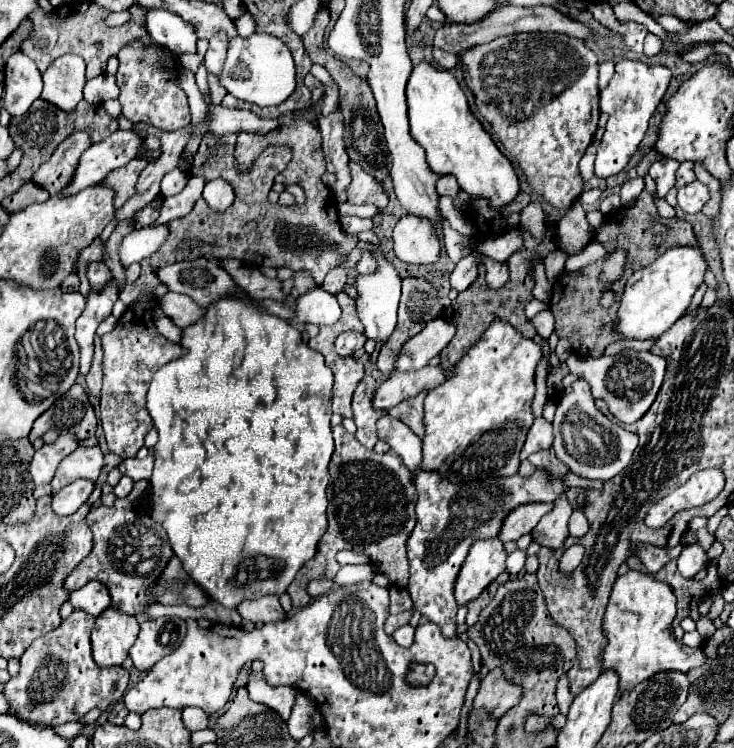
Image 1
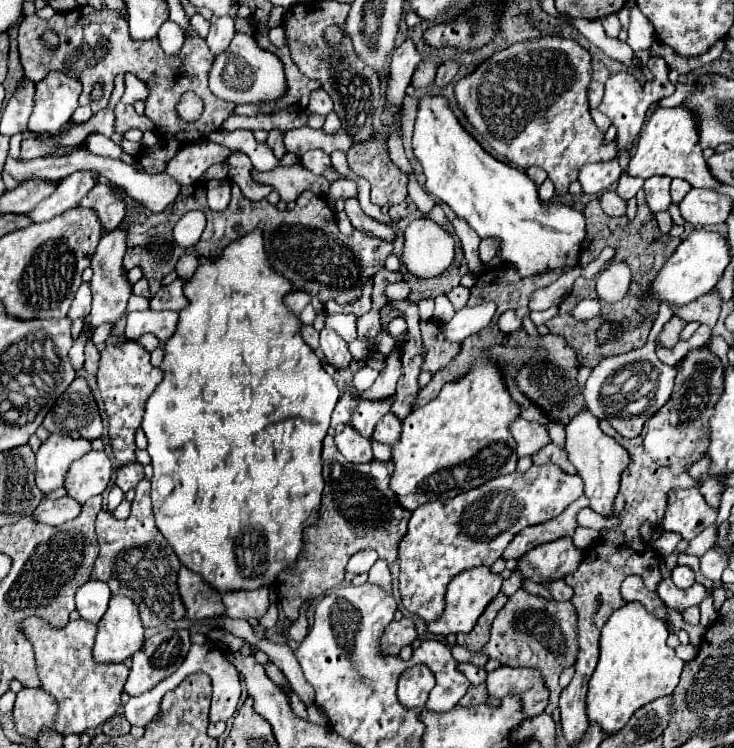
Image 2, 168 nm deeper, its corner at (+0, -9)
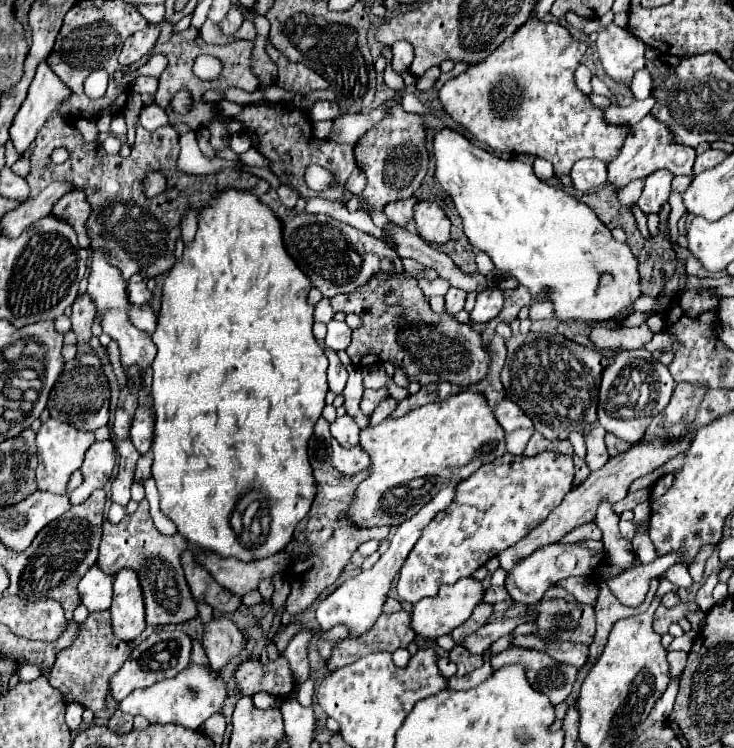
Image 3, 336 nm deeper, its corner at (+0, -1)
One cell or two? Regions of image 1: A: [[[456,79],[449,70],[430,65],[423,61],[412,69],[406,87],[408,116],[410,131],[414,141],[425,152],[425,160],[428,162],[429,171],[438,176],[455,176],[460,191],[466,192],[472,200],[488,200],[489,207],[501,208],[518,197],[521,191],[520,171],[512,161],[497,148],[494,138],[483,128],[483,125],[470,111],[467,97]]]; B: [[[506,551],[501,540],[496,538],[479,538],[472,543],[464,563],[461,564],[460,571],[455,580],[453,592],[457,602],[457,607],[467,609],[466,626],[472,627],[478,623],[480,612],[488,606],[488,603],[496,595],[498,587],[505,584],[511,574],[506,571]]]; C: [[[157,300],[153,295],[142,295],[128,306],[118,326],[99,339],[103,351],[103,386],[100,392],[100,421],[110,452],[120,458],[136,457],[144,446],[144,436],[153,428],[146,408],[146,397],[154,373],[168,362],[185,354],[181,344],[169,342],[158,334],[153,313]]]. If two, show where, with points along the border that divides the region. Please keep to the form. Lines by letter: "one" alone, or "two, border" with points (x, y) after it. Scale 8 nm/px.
A: one
B: two, border (505, 571), (502, 571), (467, 607)
C: one

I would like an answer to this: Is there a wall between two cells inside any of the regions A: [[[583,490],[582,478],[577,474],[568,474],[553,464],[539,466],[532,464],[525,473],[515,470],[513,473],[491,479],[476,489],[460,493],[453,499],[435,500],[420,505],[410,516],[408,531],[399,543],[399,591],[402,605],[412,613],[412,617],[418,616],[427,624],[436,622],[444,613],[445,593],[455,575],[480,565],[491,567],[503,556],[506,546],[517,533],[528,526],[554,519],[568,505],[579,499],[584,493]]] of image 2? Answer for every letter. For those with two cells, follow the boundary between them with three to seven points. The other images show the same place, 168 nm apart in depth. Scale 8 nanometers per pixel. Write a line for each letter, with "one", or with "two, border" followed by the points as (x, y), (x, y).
A: one

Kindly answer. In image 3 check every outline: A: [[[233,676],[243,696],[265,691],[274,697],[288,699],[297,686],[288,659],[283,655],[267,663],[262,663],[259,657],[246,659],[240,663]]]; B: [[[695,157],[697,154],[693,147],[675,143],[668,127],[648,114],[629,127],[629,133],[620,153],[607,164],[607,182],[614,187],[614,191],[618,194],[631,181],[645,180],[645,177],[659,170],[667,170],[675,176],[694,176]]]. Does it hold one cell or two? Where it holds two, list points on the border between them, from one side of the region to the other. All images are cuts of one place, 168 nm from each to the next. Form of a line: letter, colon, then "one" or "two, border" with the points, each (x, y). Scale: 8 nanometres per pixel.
A: one
B: one

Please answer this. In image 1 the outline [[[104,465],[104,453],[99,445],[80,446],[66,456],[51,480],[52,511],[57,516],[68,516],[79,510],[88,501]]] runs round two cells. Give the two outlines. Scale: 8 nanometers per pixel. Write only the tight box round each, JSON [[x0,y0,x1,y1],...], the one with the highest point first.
[[51,445,104,493],[51,479,95,516]]

